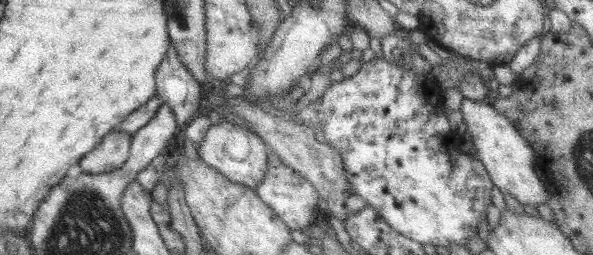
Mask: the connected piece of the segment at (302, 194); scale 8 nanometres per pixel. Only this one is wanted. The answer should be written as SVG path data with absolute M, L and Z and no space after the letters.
M274 153L269 155L269 171L266 178L258 185L257 193L269 204L292 229L309 227L317 222L319 216L318 200L321 198L318 189L303 175L286 166Z

